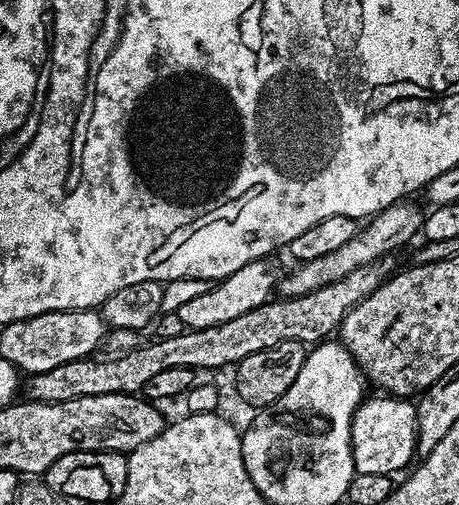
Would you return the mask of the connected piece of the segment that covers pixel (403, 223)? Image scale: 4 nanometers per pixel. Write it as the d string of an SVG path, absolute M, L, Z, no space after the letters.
M402 200L386 210L380 210L358 229L357 235L341 248L319 256L317 260L294 265L293 271L286 273L279 283L279 294L283 298L298 298L307 292L315 292L315 288L323 288L323 284L331 284L347 276L347 272L355 272L355 268L363 268L363 264L371 264L371 260L382 258L384 254L397 252L404 242L412 240L423 230L423 210L413 200Z

